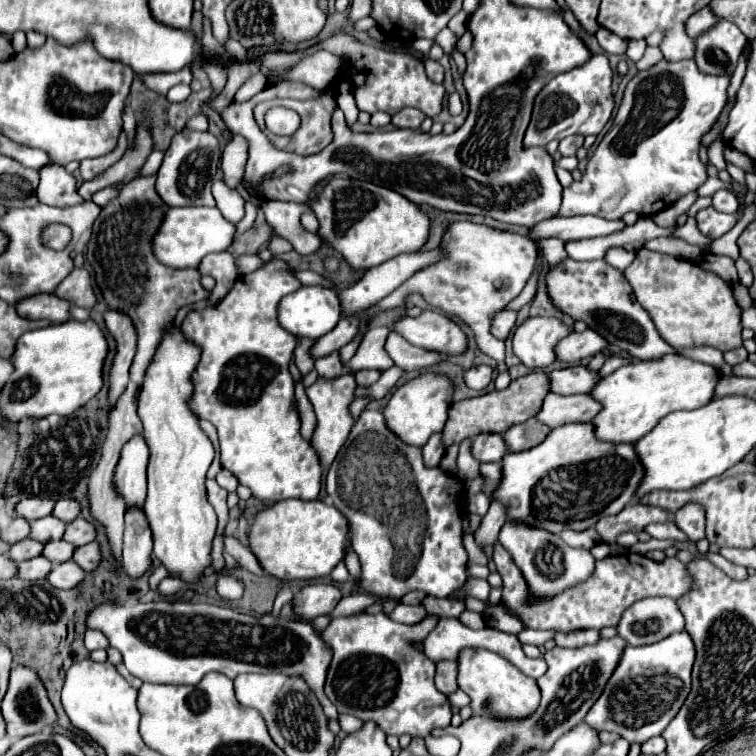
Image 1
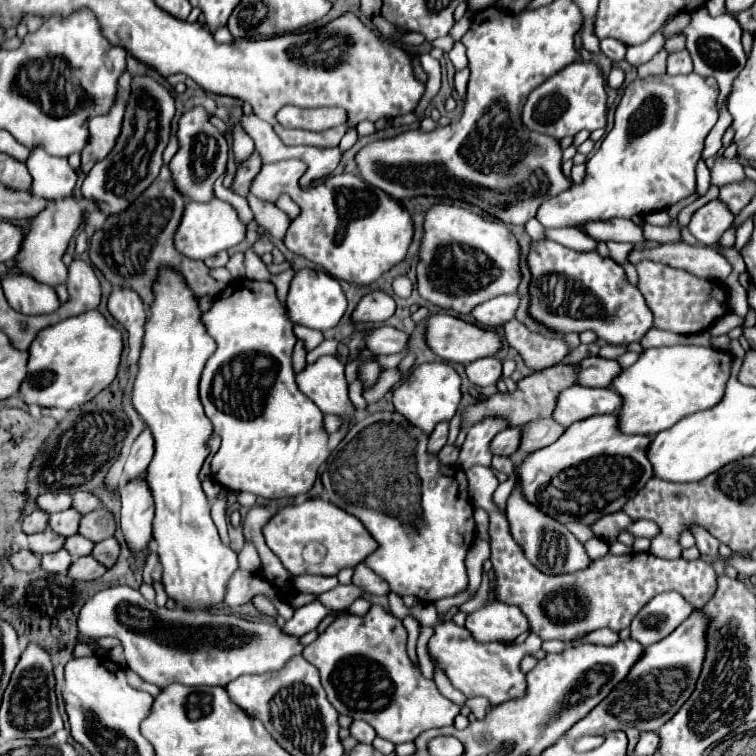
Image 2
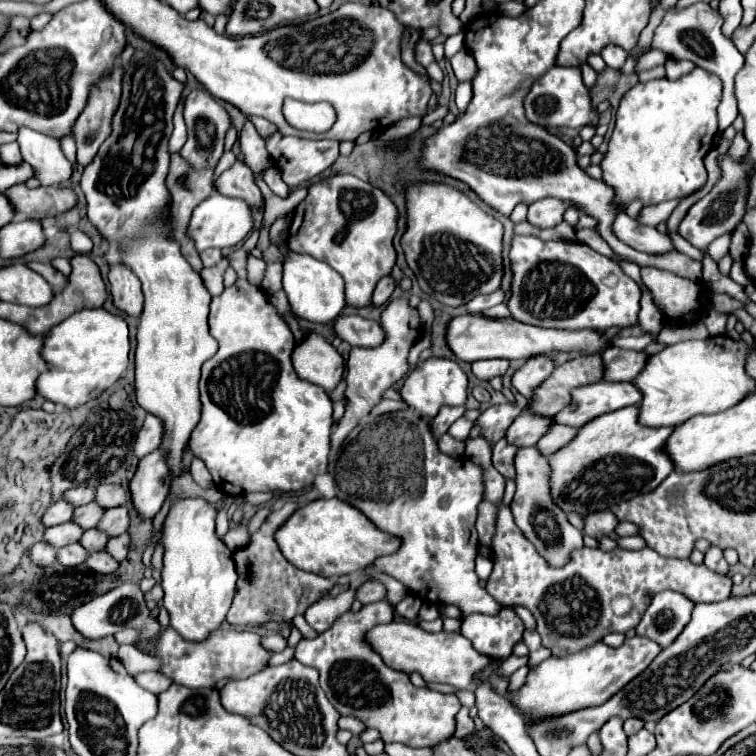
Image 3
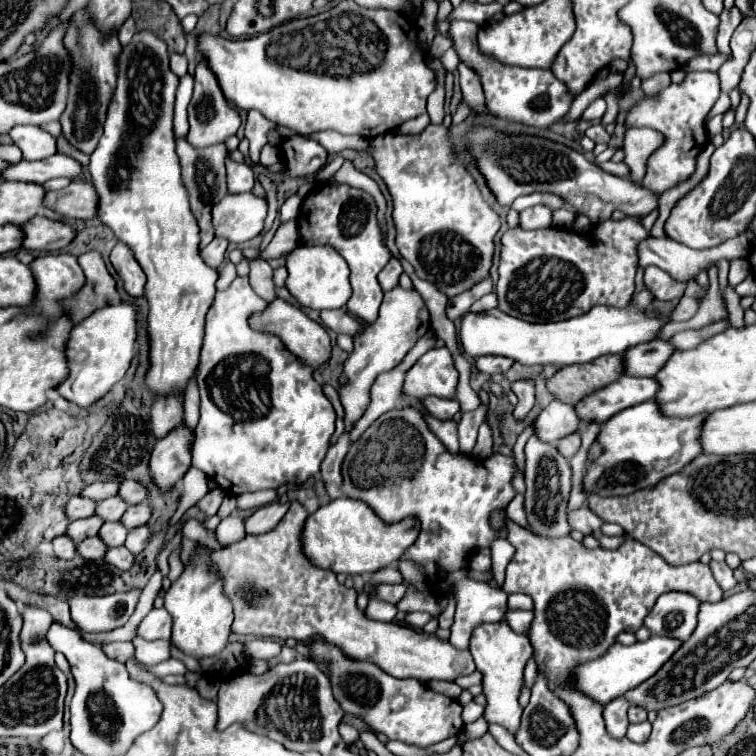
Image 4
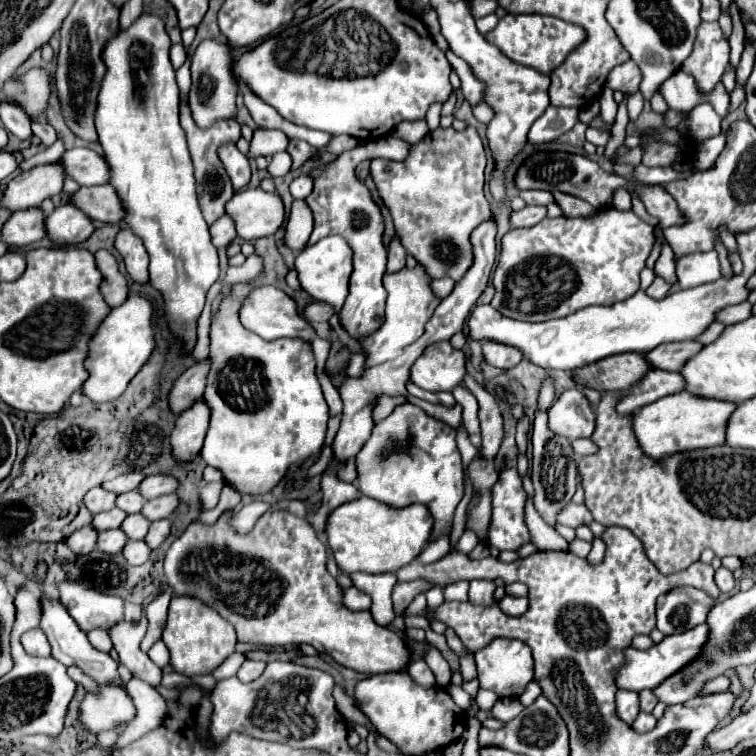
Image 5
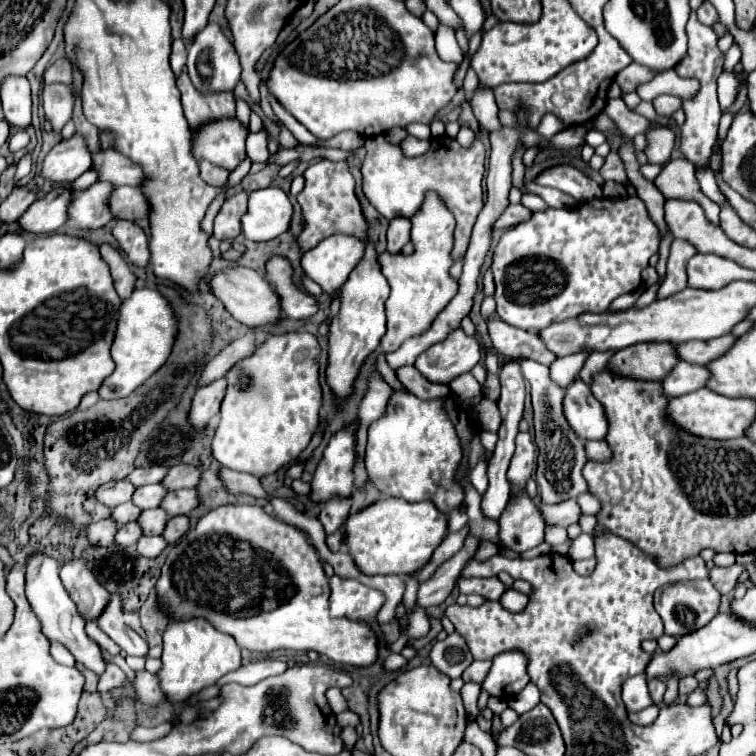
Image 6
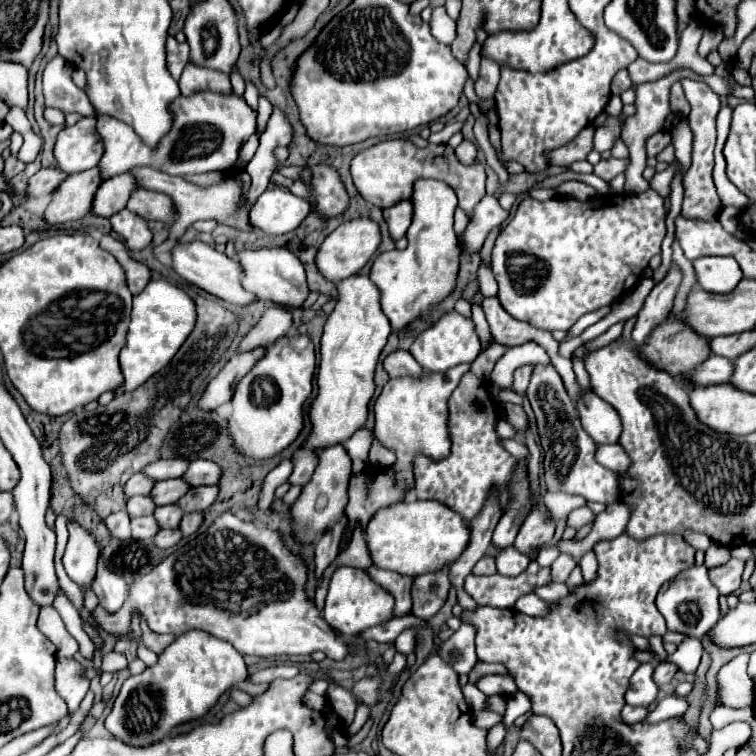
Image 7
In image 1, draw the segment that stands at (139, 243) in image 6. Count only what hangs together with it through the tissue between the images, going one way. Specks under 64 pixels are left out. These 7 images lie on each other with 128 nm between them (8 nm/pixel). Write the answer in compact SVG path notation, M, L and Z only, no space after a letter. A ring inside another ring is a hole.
M108 308L104 312L104 320L106 326L110 330L110 334L116 338L118 348L116 348L116 358L110 370L110 404L114 404L118 400L118 396L124 392L126 384L128 384L128 370L132 364L132 358L136 354L136 326L130 320L128 314Z

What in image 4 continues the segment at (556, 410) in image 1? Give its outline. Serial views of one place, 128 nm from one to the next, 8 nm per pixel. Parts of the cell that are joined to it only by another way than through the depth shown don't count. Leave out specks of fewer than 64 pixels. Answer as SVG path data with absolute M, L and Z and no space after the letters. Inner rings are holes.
M624 374L620 380L616 380L616 384L608 384L608 388L602 388L600 392L588 396L588 400L582 400L576 406L576 412L580 412L582 422L598 420L604 424L620 410L652 400L658 388L660 384L656 378L638 378Z

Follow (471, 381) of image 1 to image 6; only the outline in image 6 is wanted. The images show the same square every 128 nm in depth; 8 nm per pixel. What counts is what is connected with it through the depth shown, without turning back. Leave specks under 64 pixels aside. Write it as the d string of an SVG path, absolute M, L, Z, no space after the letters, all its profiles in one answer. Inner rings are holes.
M498 316L488 320L488 334L494 350L504 358L530 358L542 364L552 364L556 360L556 354L546 348L538 332L510 326Z

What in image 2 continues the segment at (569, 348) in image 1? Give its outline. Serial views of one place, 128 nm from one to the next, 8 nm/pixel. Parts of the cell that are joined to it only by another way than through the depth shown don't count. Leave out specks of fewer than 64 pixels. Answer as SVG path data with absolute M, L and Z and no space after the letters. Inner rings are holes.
M516 318L504 324L504 332L506 332L508 344L520 352L524 364L532 372L556 366L568 354L568 346L564 340L544 338L538 332L528 330Z

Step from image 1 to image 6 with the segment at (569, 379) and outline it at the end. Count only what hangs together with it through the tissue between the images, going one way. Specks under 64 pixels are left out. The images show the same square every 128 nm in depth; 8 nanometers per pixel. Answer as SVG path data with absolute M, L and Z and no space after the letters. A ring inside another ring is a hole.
M728 334L728 336L720 336L716 340L690 340L684 344L678 344L678 356L686 362L692 364L708 364L720 356L724 356L724 352L728 352L736 342L736 336Z

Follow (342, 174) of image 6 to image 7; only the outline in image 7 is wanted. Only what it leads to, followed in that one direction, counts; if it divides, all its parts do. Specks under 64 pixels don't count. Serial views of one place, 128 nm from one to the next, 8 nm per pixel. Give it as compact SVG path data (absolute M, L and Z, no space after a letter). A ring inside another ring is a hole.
M314 166L312 174L314 174L312 190L304 186L302 180L294 180L294 184L290 186L290 192L304 196L306 200L314 196L318 204L316 210L322 212L326 218L342 214L348 208L348 194L344 190L344 184L338 172L332 166Z

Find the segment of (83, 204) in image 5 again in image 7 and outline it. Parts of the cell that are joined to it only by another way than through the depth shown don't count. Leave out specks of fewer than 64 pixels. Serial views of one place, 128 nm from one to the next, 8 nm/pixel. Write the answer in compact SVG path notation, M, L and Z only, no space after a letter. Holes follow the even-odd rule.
M136 190L132 192L128 200L128 208L132 212L138 212L146 220L160 220L166 224L172 224L176 220L176 208L170 196L162 192L152 192L152 190Z

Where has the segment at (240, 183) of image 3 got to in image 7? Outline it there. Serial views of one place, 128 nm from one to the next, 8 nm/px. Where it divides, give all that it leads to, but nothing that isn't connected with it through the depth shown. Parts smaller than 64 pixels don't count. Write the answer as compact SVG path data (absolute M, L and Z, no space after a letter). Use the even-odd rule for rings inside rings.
M200 90L190 96L180 94L168 110L172 114L172 128L162 136L156 148L144 144L126 122L112 116L98 116L98 130L104 140L104 156L100 160L104 178L112 178L140 166L150 166L174 176L192 176L214 170L224 172L234 168L240 146L256 130L256 110L252 110L244 98L236 96L236 92L220 94Z

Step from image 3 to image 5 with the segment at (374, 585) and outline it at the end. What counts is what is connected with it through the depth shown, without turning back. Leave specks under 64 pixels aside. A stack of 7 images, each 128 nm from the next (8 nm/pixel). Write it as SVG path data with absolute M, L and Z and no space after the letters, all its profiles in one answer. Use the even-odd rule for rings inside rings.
M414 580L414 582L402 582L402 584L396 584L394 592L392 592L392 600L394 600L394 612L396 616L402 616L404 610L408 608L408 604L422 592L428 592L430 588L434 588L436 584L430 582L430 580Z

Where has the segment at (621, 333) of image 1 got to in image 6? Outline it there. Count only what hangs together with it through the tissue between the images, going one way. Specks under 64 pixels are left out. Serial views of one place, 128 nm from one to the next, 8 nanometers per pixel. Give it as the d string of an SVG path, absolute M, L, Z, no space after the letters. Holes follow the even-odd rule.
M626 196L626 198L596 198L592 202L584 202L580 206L574 206L574 208L548 208L544 212L534 212L528 220L512 226L510 230L506 230L500 238L500 242L496 244L494 248L494 254L492 254L492 274L494 274L494 282L496 282L496 312L498 316L516 326L516 328L524 328L524 330L544 330L548 324L554 324L554 322L564 322L568 318L576 318L584 312L606 312L610 302L626 292L634 292L640 282L642 282L642 270L648 266L648 260L652 254L658 252L658 244L660 244L660 230L658 226L652 222L648 210L646 210L646 204L638 198L638 196Z

